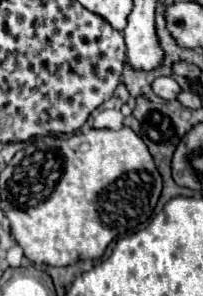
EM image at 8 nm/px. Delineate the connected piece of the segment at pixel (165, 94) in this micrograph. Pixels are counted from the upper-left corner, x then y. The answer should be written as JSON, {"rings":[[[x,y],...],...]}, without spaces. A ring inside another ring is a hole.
{"rings":[[[157,77],[151,87],[153,87],[153,93],[165,101],[175,99],[175,95],[181,91],[181,87],[177,85],[177,81],[173,77]]]}

